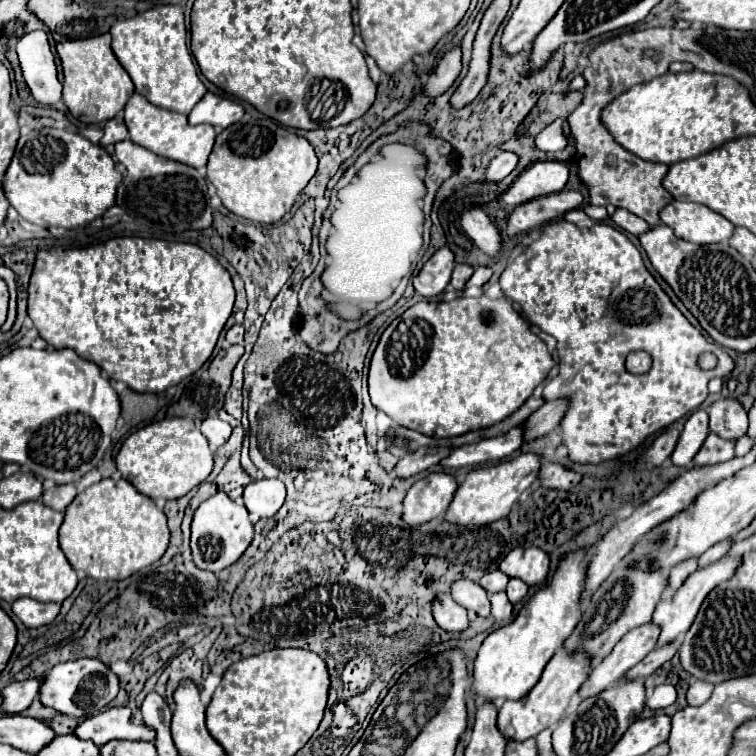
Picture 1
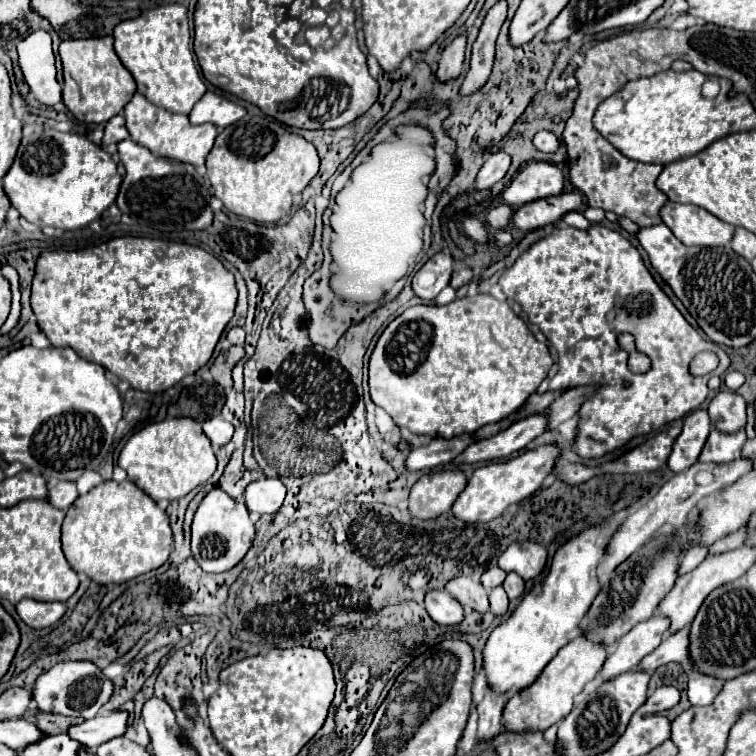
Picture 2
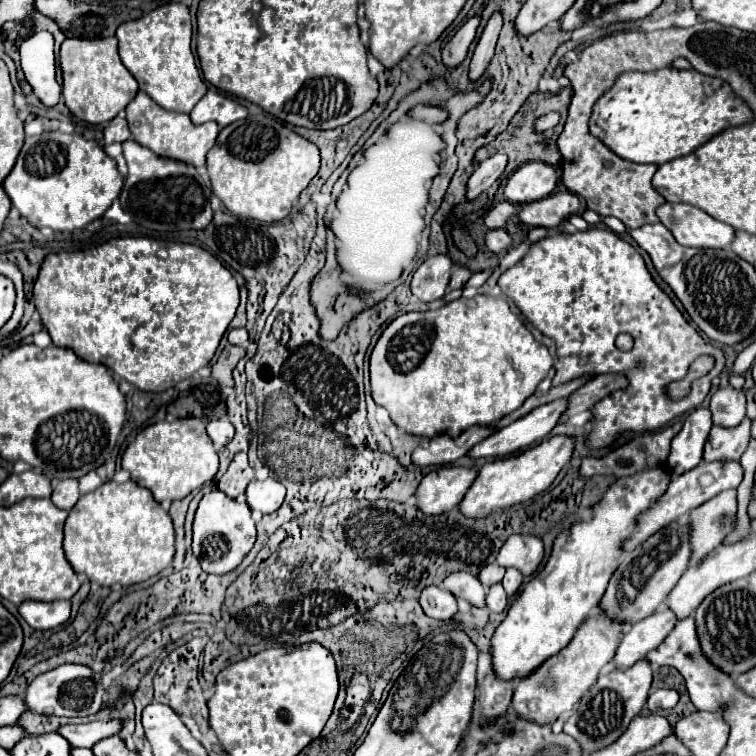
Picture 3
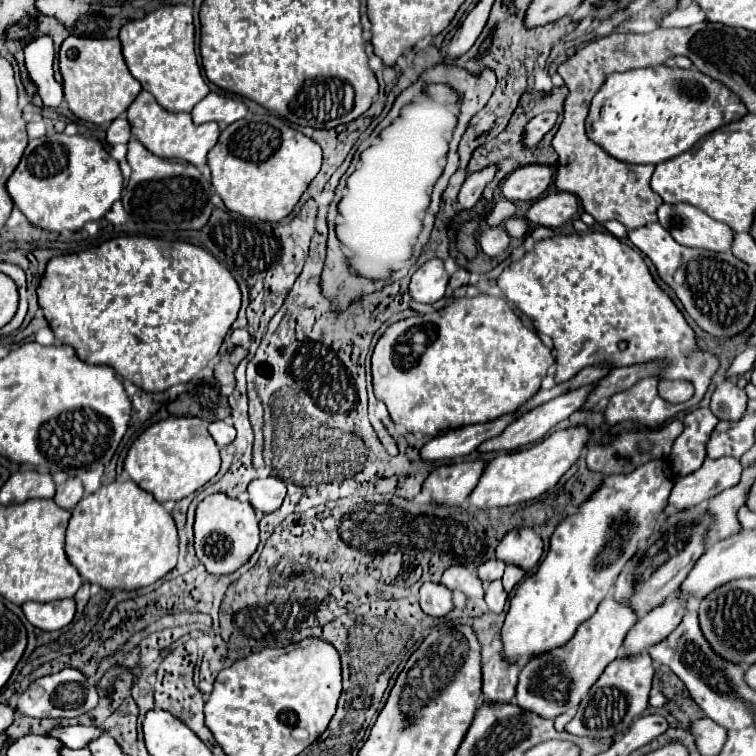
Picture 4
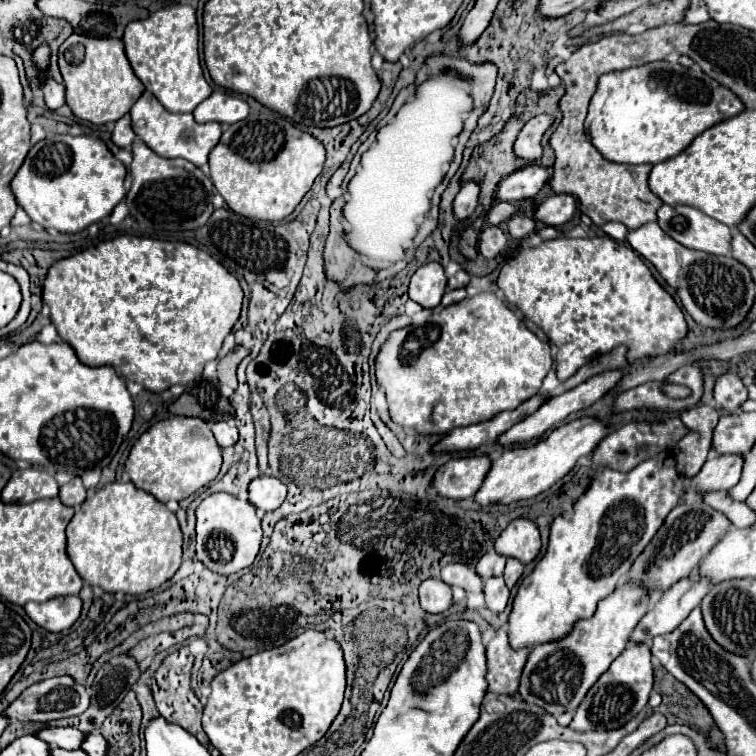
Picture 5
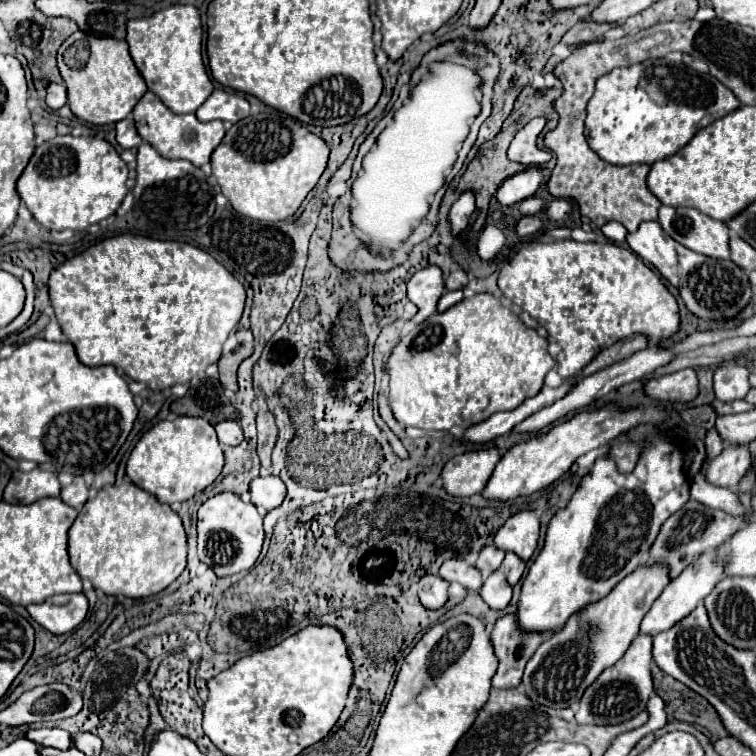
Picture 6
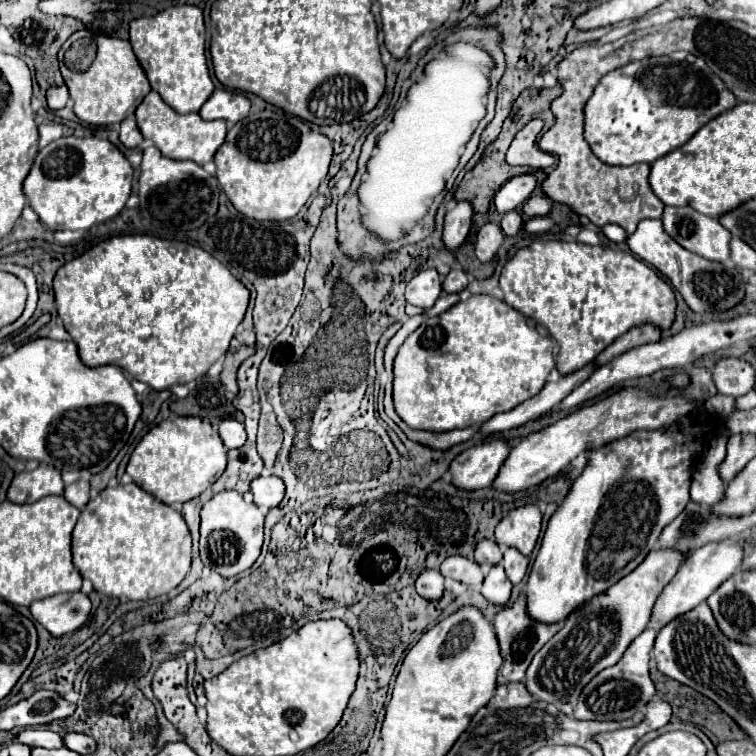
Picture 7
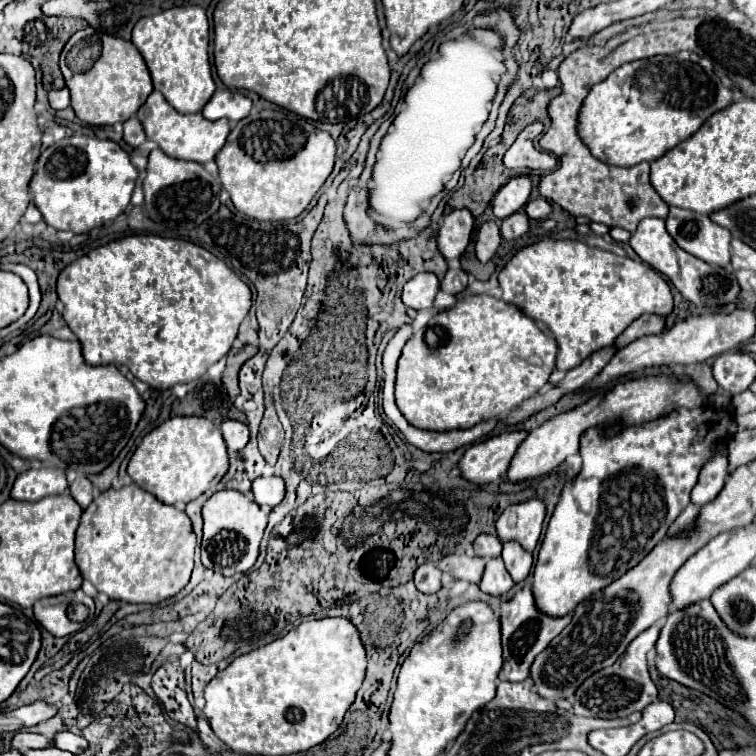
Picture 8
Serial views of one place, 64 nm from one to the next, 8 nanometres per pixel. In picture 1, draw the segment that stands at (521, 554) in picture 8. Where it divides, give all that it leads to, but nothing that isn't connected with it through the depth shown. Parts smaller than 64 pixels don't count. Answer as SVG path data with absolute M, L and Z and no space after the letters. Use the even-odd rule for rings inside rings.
M510 578L508 588L506 588L506 594L508 594L508 600L510 600L512 604L518 604L518 602L524 600L524 596L528 594L528 584L524 584L522 580Z

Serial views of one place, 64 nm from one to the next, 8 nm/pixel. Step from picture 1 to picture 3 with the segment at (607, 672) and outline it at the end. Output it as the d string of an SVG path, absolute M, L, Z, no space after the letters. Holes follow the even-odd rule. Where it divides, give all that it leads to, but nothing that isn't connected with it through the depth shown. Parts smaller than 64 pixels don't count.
M662 606L652 616L632 624L632 628L620 640L620 646L614 656L614 666L628 668L638 660L646 658L650 650L664 642L664 638L672 632L676 622L678 620L676 616L672 616L672 610Z

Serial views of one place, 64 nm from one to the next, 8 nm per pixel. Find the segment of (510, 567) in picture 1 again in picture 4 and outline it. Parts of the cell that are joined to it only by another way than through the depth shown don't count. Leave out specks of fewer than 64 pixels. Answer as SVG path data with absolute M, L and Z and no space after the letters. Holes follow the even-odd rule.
M530 526L512 528L498 544L496 558L506 564L516 564L522 570L532 570L542 556L542 538Z

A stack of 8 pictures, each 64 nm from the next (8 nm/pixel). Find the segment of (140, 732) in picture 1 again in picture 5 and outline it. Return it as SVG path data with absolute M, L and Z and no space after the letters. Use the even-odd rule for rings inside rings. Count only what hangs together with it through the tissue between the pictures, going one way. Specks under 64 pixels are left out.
M52 726L40 728L34 734L36 734L36 738L44 740L46 744L58 746L58 748L64 748L64 750L80 748L80 742L84 738L84 732L80 732L76 728L52 728Z

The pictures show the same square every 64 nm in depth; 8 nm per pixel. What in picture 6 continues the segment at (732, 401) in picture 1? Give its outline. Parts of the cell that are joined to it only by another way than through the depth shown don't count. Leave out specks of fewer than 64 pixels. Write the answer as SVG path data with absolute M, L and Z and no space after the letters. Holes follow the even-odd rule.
M724 362L714 370L714 392L718 400L742 400L750 390L750 370L736 362Z

